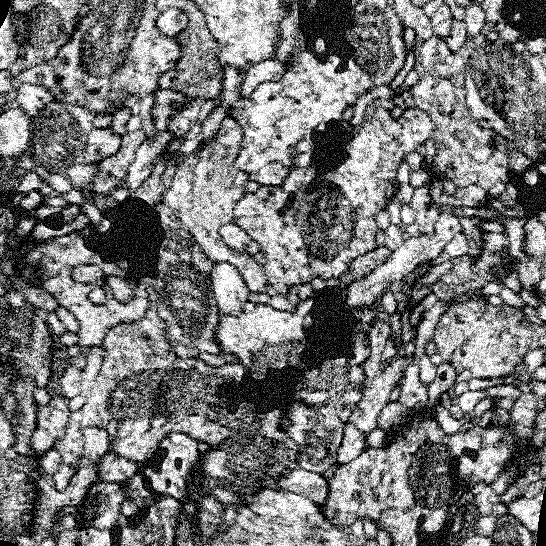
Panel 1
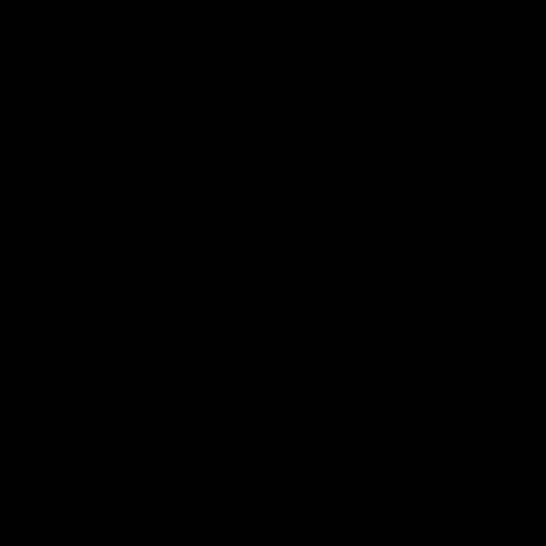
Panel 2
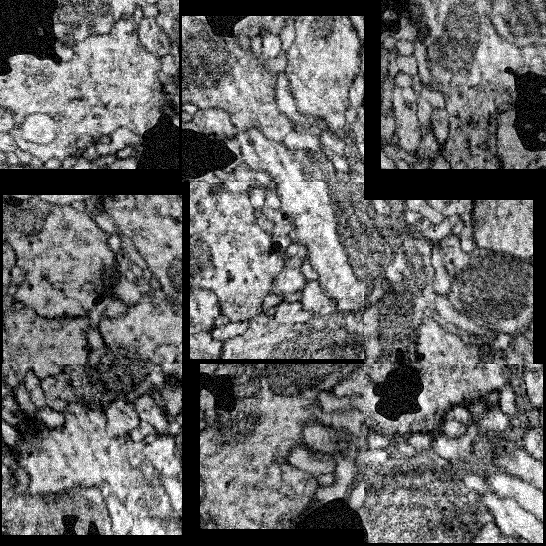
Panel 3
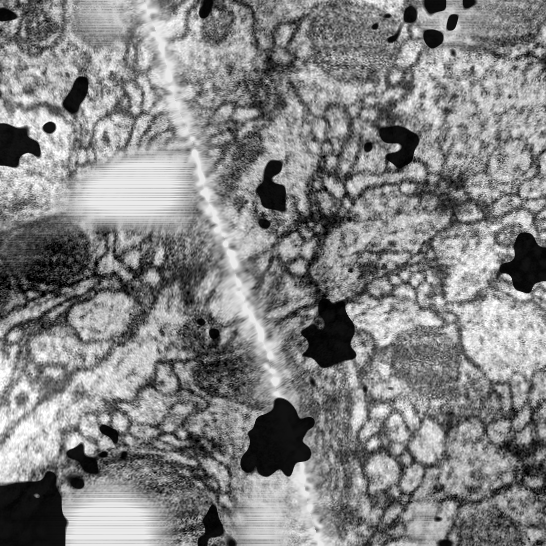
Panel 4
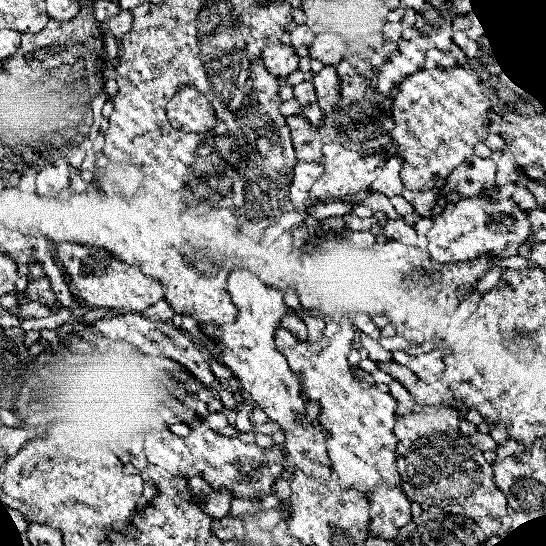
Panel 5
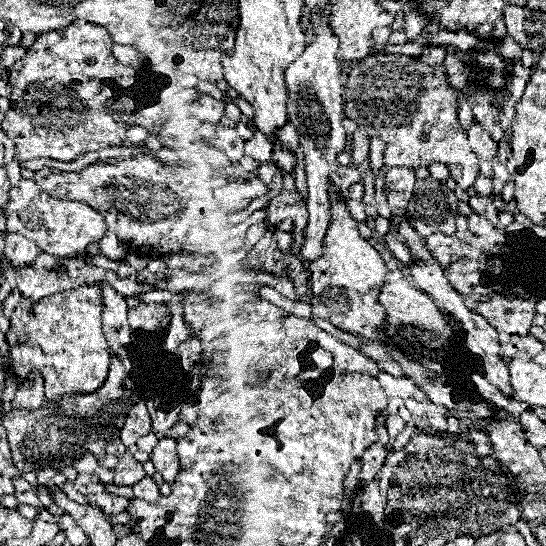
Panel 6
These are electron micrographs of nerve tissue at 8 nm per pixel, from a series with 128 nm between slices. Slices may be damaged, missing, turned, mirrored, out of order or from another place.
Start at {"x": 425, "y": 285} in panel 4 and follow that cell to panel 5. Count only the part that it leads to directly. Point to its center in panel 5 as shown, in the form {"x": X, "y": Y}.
{"x": 389, "y": 182}

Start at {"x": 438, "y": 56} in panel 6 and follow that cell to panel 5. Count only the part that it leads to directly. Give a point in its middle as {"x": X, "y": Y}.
{"x": 239, "y": 507}

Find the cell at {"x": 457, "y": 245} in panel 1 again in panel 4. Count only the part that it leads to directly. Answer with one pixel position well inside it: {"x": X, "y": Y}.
{"x": 339, "y": 124}

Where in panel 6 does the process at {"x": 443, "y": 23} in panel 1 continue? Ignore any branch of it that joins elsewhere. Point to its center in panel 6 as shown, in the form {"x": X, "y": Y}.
{"x": 0, "y": 183}

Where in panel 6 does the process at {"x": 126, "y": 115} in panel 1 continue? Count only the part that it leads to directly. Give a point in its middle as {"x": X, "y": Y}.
{"x": 146, "y": 489}

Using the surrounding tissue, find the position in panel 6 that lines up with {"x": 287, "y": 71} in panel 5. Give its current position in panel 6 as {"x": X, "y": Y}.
{"x": 166, "y": 453}

